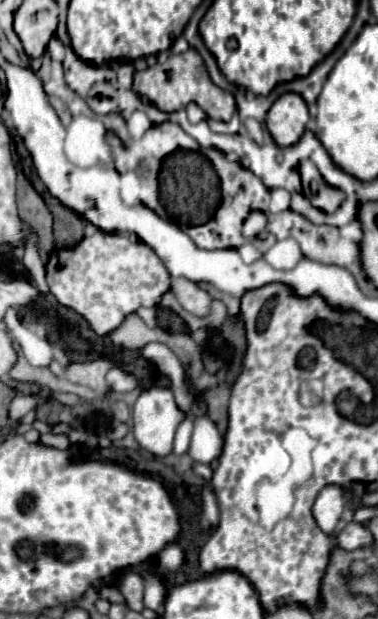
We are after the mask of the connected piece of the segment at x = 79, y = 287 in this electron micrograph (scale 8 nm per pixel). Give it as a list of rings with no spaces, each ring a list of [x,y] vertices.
[[[95,231],[75,247],[55,249],[49,255],[45,275],[57,303],[83,315],[97,335],[111,333],[139,307],[157,307],[171,285],[165,263],[133,233],[105,235]]]

